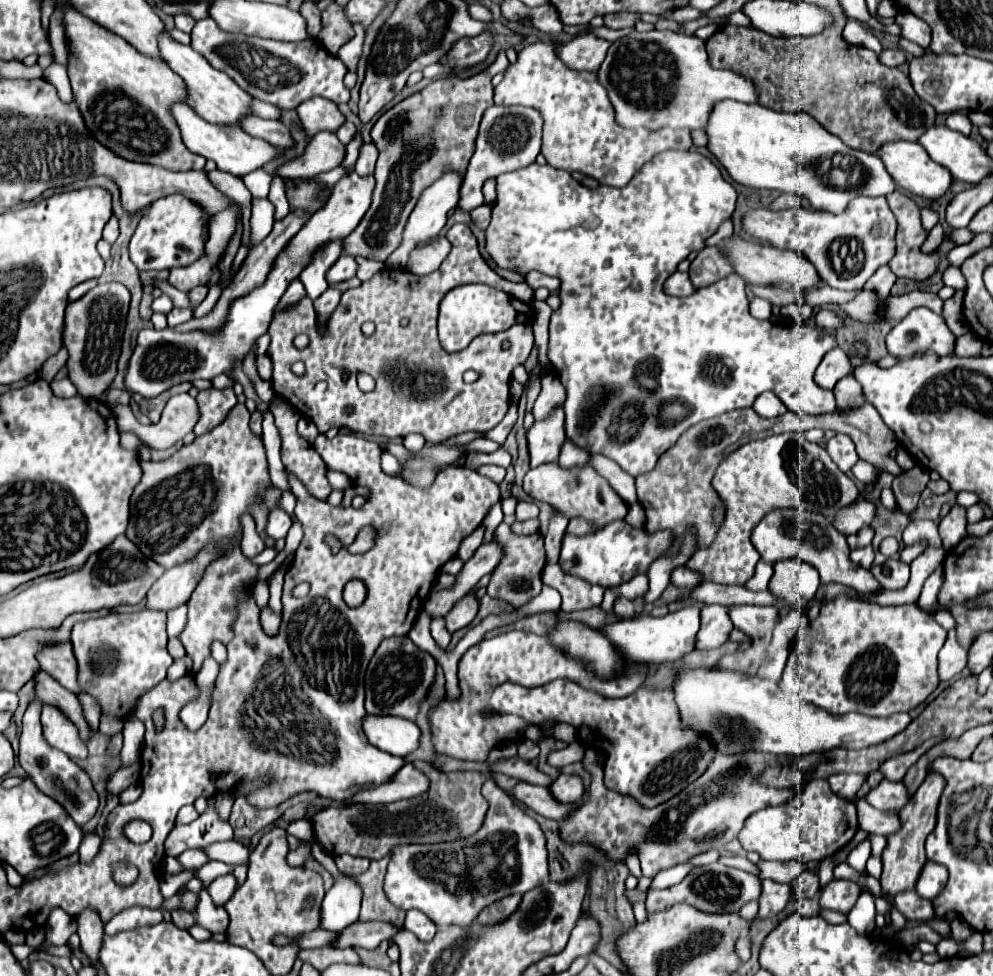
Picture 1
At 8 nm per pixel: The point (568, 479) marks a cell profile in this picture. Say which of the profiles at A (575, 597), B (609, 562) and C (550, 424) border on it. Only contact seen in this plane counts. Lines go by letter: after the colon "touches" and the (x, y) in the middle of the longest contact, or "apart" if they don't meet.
A: apart
B: touches (610, 522)
C: touches (542, 464)

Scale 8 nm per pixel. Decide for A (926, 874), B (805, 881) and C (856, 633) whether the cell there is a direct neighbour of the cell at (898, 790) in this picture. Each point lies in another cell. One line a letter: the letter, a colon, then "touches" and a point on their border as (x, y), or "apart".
A: apart
B: apart
C: apart

